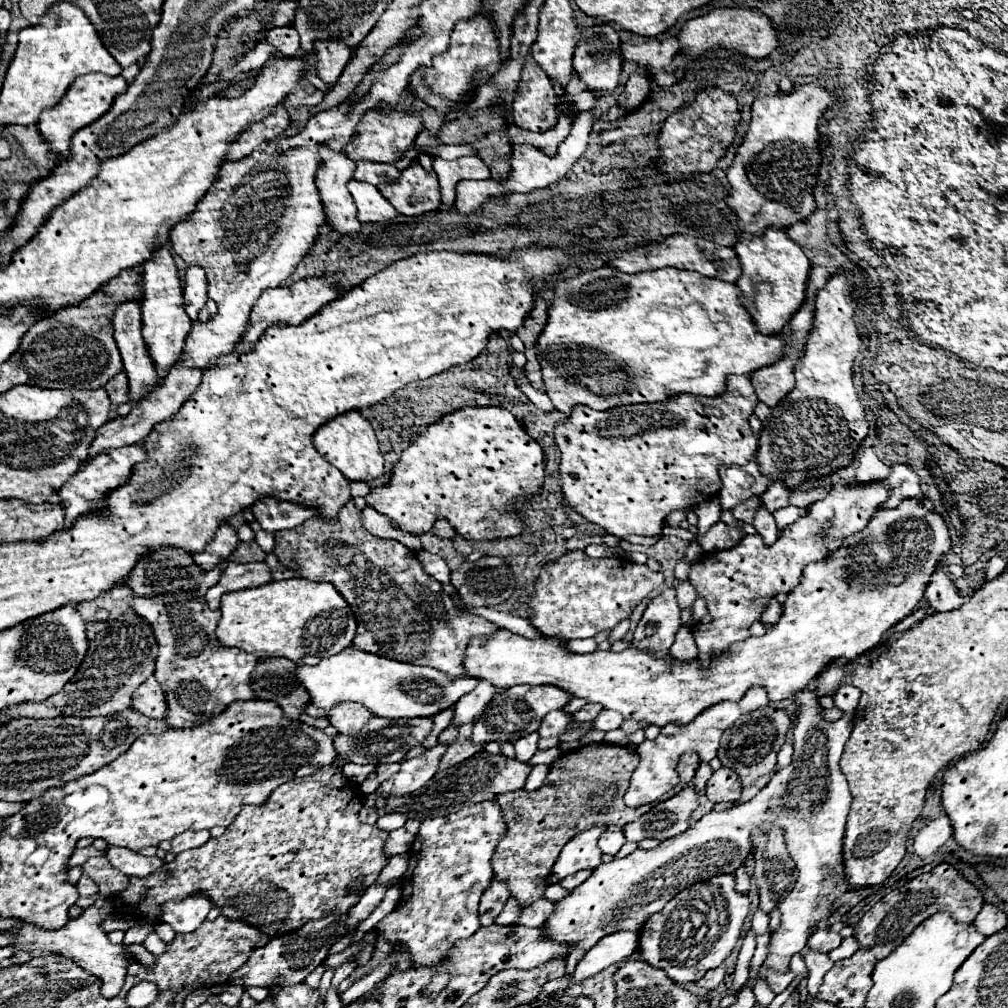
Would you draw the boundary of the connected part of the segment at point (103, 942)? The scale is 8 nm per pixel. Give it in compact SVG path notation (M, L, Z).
M101 896L93 906L83 910L83 916L77 920L69 920L65 924L65 928L61 930L43 930L43 928L33 928L29 924L25 924L19 934L15 944L11 944L17 950L51 950L55 954L63 954L67 958L71 958L73 962L77 962L81 968L85 968L87 972L91 972L93 976L97 976L103 986L101 986L101 994L105 998L115 998L119 994L119 990L123 988L125 976L127 976L127 966L131 964L131 960L135 958L129 950L129 946L125 944L111 944L107 934L101 930L101 920L107 918L107 912L111 908L109 898Z

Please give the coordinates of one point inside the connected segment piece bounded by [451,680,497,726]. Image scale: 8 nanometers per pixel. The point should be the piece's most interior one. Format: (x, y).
(469, 707)

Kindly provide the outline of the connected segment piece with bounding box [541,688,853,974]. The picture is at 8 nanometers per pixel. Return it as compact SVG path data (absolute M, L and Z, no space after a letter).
M809 688L797 692L795 702L799 714L793 732L793 762L773 774L771 782L755 798L731 810L703 816L693 828L663 840L653 850L637 848L621 860L613 858L611 862L603 862L589 880L555 906L551 916L541 924L541 930L547 940L571 944L573 950L567 956L567 974L575 972L583 956L601 938L621 930L639 932L649 916L661 912L681 890L717 874L733 874L753 850L751 830L767 828L769 824L781 824L785 828L789 854L797 864L799 878L789 896L777 906L781 910L781 928L771 936L765 966L775 972L785 972L789 968L791 956L801 952L807 944L809 930L825 920L833 912L835 900L847 892L841 852L853 800L847 778L839 768L843 746L851 734L851 720L845 716L837 722L823 720L819 700Z

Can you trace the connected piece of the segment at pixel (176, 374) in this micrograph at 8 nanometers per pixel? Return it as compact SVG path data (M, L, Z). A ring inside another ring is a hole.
M175 364L169 374L165 376L163 384L153 392L153 396L145 398L145 402L141 402L139 406L135 406L131 410L131 414L127 418L117 418L113 422L105 422L99 430L97 430L97 436L93 440L93 444L89 446L89 454L87 454L87 460L81 464L81 468L93 460L95 456L99 456L101 452L109 450L109 448L119 448L119 446L129 446L129 444L141 444L147 434L153 430L153 426L161 420L167 420L171 418L173 414L177 414L177 410L181 408L181 404L195 392L195 388L201 384L201 370L195 370L195 368L185 368L183 364Z

